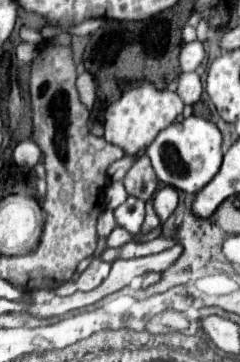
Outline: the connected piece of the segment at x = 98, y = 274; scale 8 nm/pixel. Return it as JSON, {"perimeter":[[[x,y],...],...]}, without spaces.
{"perimeter":[[[92,259],[92,263],[86,267],[86,271],[76,281],[78,289],[80,291],[92,291],[92,289],[96,289],[108,277],[110,267],[112,267],[110,263],[104,263],[100,259]]]}

